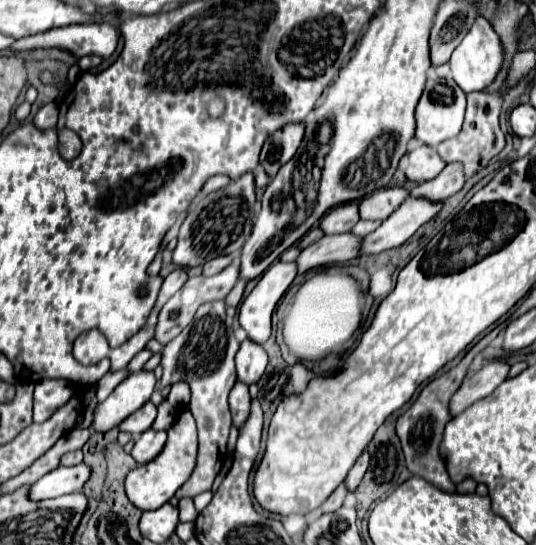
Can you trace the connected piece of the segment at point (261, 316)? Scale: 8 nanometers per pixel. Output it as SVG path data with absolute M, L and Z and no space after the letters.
M277 260L263 272L257 286L243 300L239 308L239 322L253 342L263 344L271 336L271 314L295 276L295 262Z

